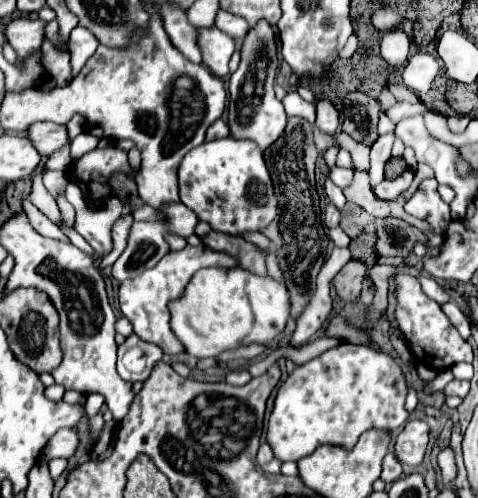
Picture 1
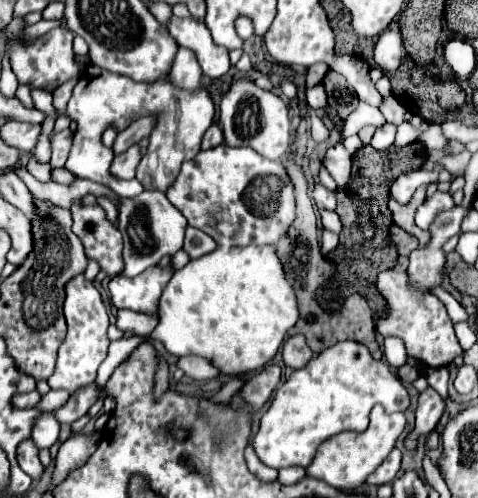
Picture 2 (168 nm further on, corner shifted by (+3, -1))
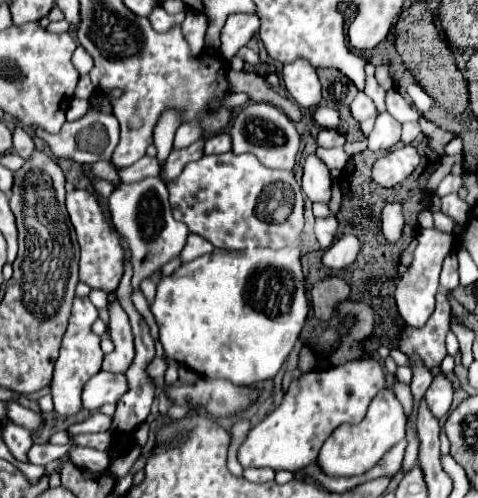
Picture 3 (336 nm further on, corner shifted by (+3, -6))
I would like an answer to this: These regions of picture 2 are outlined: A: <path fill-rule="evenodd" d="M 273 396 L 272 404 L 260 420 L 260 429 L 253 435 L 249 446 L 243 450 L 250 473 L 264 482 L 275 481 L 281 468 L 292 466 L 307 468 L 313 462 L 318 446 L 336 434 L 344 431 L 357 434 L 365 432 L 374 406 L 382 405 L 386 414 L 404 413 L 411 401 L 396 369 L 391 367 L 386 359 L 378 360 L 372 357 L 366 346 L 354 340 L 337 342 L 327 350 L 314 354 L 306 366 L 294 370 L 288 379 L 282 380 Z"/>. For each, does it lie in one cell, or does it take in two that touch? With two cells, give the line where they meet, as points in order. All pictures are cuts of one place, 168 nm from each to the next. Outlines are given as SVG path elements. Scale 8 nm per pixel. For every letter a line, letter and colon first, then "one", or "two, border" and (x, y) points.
A: two, border (249, 444), (253, 447), (254, 453), (260, 460), (278, 470)

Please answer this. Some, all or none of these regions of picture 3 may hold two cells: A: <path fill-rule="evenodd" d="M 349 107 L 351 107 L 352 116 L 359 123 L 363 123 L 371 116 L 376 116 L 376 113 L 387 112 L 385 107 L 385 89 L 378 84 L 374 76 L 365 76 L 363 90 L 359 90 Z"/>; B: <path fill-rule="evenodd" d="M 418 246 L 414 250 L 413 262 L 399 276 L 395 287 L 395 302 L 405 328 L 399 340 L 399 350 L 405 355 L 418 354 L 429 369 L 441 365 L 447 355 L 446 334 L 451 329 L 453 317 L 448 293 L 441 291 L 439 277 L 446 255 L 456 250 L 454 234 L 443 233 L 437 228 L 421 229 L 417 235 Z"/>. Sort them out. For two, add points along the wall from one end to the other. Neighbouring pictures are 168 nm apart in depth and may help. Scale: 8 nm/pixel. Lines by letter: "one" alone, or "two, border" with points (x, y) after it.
A: two, border (362, 91), (371, 99), (377, 112)
B: two, border (440, 291), (434, 296), (434, 308), (423, 325), (420, 328), (405, 326)

